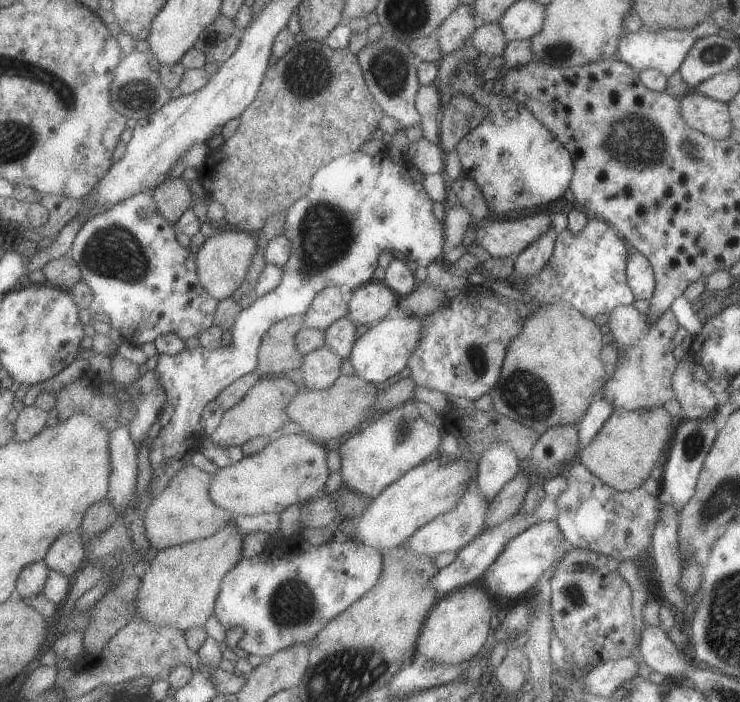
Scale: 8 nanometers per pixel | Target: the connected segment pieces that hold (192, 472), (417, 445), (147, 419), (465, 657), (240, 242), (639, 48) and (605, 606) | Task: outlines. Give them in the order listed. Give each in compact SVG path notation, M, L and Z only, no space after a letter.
M186 466L165 489L165 492L146 504L144 512L147 535L158 550L205 540L215 536L234 516L221 508L211 496L214 474L193 466Z
M416 400L379 414L364 428L343 440L343 488L376 498L424 462L441 454L440 428L428 422L416 408Z
M155 370L148 371L126 391L138 407L136 418L130 428L139 446L148 439L150 430L157 426L157 423L161 423L161 415L168 403L168 394Z
M470 584L441 598L431 618L427 621L418 654L445 666L459 666L474 659L482 650L490 632L490 598L484 586Z
M230 230L229 232L215 234L201 247L197 256L199 276L204 289L213 298L222 302L232 297L232 294L240 289L242 282L247 281L254 258L260 250L258 238L259 234L242 230L240 232L238 230Z
M712 18L699 23L692 29L663 29L657 32L642 28L634 33L626 32L619 41L617 58L625 64L632 66L639 72L645 69L655 69L666 77L675 74L682 67L688 52L692 46L704 38L704 36L716 36L719 34L719 26Z
M576 549L564 552L557 564L558 570L551 579L551 616L553 630L564 644L567 659L573 664L575 675L609 661L625 658L634 646L634 618L632 590L619 572L619 561L593 551Z

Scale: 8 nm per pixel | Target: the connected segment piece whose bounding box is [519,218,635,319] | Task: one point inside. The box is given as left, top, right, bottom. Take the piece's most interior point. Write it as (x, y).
(587, 270)

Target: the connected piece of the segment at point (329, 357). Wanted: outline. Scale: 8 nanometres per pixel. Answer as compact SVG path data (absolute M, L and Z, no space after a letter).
M331 348L316 350L305 356L302 368L304 385L309 390L324 391L335 386L342 375L342 358Z

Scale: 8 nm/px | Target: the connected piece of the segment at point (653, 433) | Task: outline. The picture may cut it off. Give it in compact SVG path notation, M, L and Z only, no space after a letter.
M616 407L596 436L578 452L577 461L616 491L640 489L653 466L658 464L662 451L670 448L676 428L675 419L663 407L642 408L640 411Z

